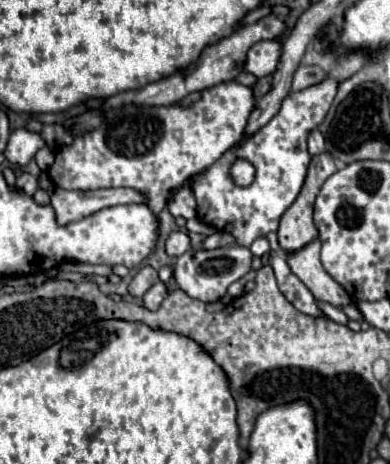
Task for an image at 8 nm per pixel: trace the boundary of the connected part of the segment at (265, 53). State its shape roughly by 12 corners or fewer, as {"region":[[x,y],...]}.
{"region":[[258,41],[248,49],[244,71],[264,77],[274,73],[280,45]]}

